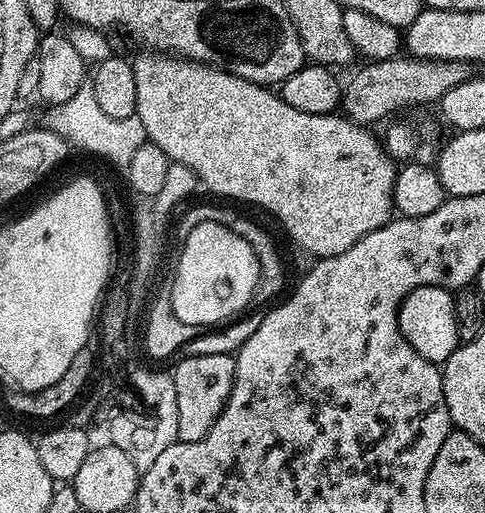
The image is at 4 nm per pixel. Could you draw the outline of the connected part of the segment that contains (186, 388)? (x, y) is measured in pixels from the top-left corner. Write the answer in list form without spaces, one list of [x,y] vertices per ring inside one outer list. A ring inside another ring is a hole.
[[[215,353],[212,356],[185,356],[172,368],[176,385],[177,442],[200,441],[212,429],[232,393],[236,365],[233,354]]]

